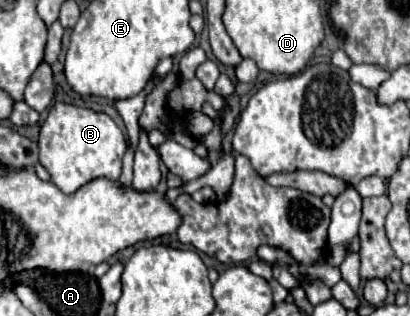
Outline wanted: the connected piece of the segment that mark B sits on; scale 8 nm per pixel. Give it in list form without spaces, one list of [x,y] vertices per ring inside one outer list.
[[[60,102],[54,104],[46,116],[46,122],[42,124],[38,148],[40,164],[50,172],[52,182],[64,194],[72,194],[96,178],[116,182],[122,170],[122,156],[128,150],[124,134],[108,114]]]

